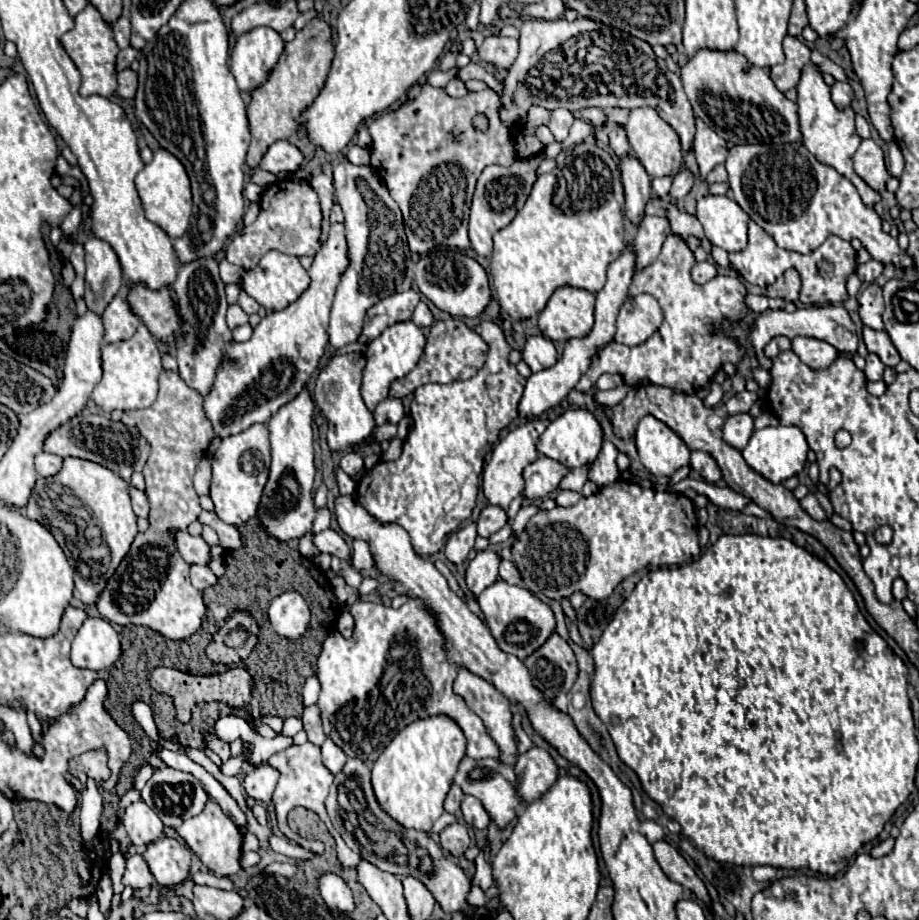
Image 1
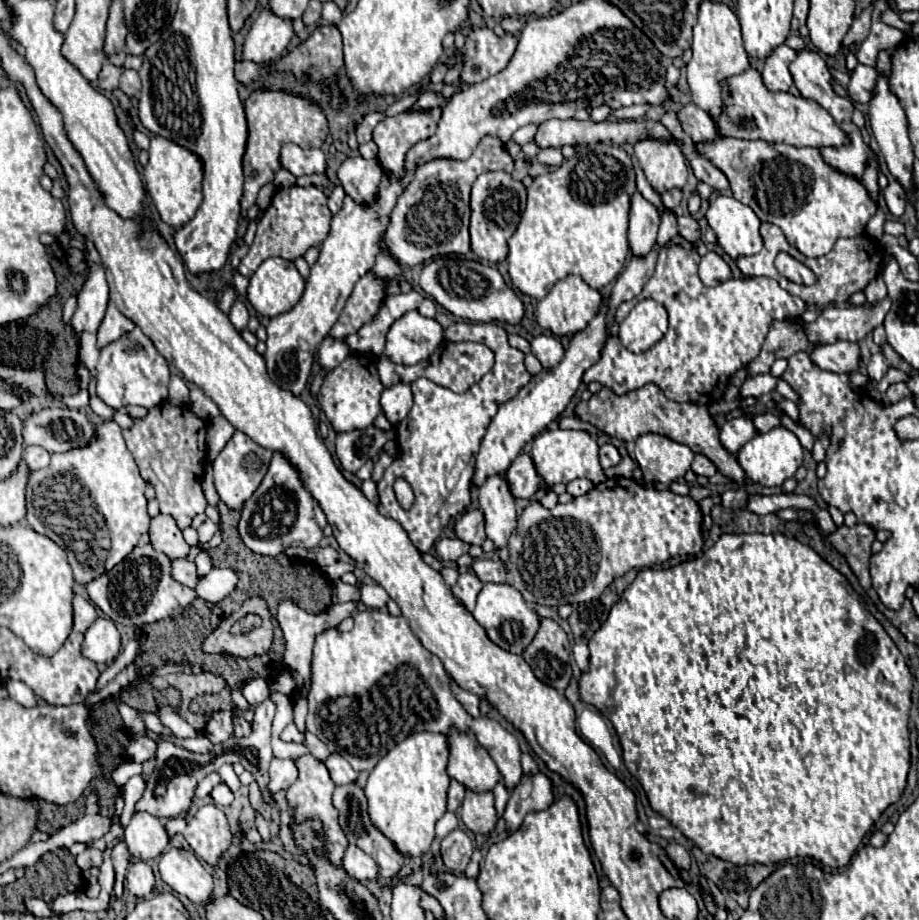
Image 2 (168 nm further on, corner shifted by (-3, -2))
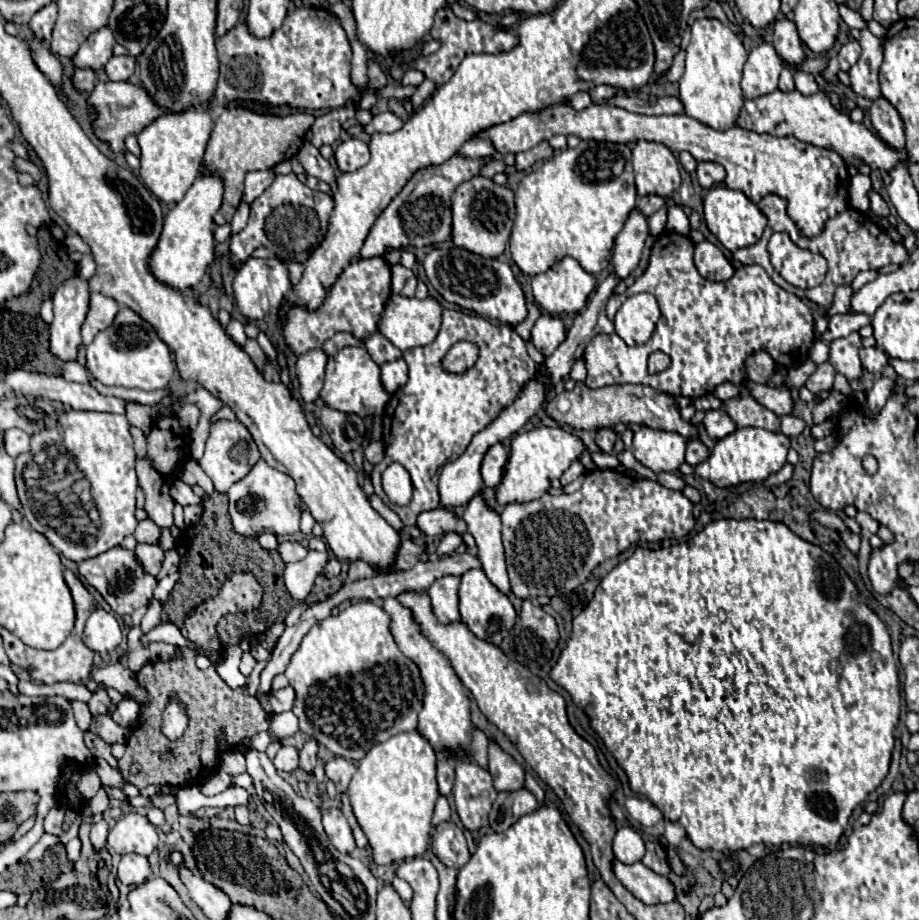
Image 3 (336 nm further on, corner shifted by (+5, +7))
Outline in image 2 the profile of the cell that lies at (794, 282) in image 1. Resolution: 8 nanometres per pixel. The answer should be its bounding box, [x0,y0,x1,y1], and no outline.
[583,235,805,405]

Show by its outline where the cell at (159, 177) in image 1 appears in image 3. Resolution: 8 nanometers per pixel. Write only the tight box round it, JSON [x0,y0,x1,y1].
[137,110,213,204]

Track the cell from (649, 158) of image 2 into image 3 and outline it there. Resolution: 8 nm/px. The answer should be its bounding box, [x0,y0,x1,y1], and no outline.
[633,140,679,196]

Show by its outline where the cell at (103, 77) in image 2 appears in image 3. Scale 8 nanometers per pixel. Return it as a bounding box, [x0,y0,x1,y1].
[73,68,95,92]

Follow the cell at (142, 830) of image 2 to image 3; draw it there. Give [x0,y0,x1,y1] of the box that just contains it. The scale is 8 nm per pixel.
[107,812,157,856]

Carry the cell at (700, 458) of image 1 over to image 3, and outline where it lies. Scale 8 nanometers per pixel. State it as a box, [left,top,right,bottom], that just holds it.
[685,440,709,466]

